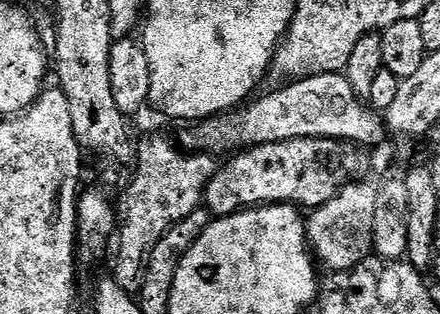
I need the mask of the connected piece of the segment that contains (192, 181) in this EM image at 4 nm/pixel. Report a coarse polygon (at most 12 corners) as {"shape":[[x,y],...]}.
{"shape":[[136,146],[112,277],[142,288],[152,248],[203,203],[219,163]]}

